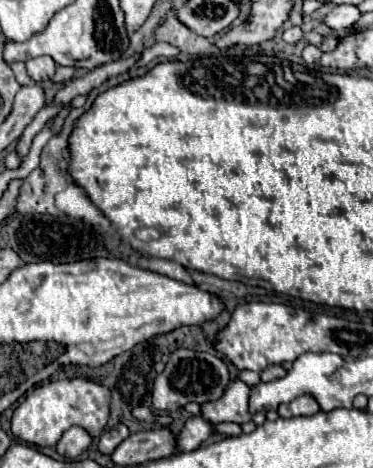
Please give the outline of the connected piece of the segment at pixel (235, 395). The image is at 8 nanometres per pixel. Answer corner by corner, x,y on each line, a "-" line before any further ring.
234,380
228,384
228,388
224,390
224,394
218,400
202,404
202,416
206,420
210,420
212,424
250,422
252,412
248,410
248,400
250,400
250,388
244,382

